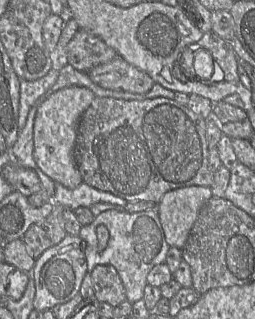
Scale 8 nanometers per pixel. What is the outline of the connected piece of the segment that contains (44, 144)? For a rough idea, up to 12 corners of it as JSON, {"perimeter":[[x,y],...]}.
{"perimeter":[[70,86],[39,99],[33,157],[68,189],[80,118],[95,97]]}

